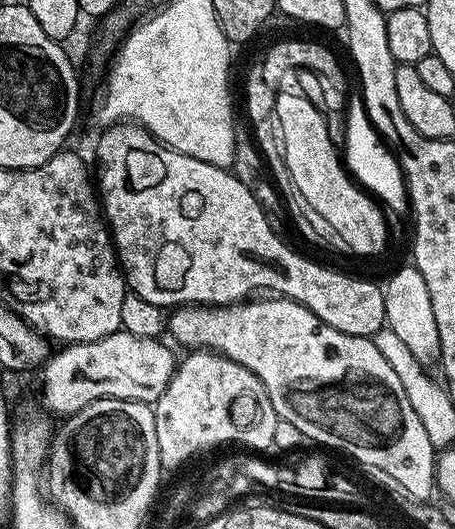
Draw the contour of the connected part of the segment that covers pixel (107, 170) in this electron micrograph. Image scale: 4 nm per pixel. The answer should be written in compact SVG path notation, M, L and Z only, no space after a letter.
M124 121L108 126L107 131L99 139L99 175L97 171L97 194L103 204L103 214L107 220L107 225L112 239L115 241L115 253L119 256L119 266L123 268L124 276L127 280L128 288L134 294L145 297L153 305L164 309L178 309L188 305L198 305L201 307L229 307L232 303L242 303L254 296L256 293L270 293L275 297L292 299L305 309L309 309L325 325L333 325L346 335L366 335L375 336L379 331L384 330L386 324L386 309L384 301L384 288L375 283L370 283L367 279L358 279L355 275L346 275L343 271L334 271L331 267L322 267L319 263L314 263L311 259L306 259L303 255L298 255L277 232L271 228L268 212L263 210L262 205L253 197L253 193L243 184L239 178L226 167L209 165L205 161L197 161L185 153L177 153L173 148L165 146L158 139L148 133L137 123Z

